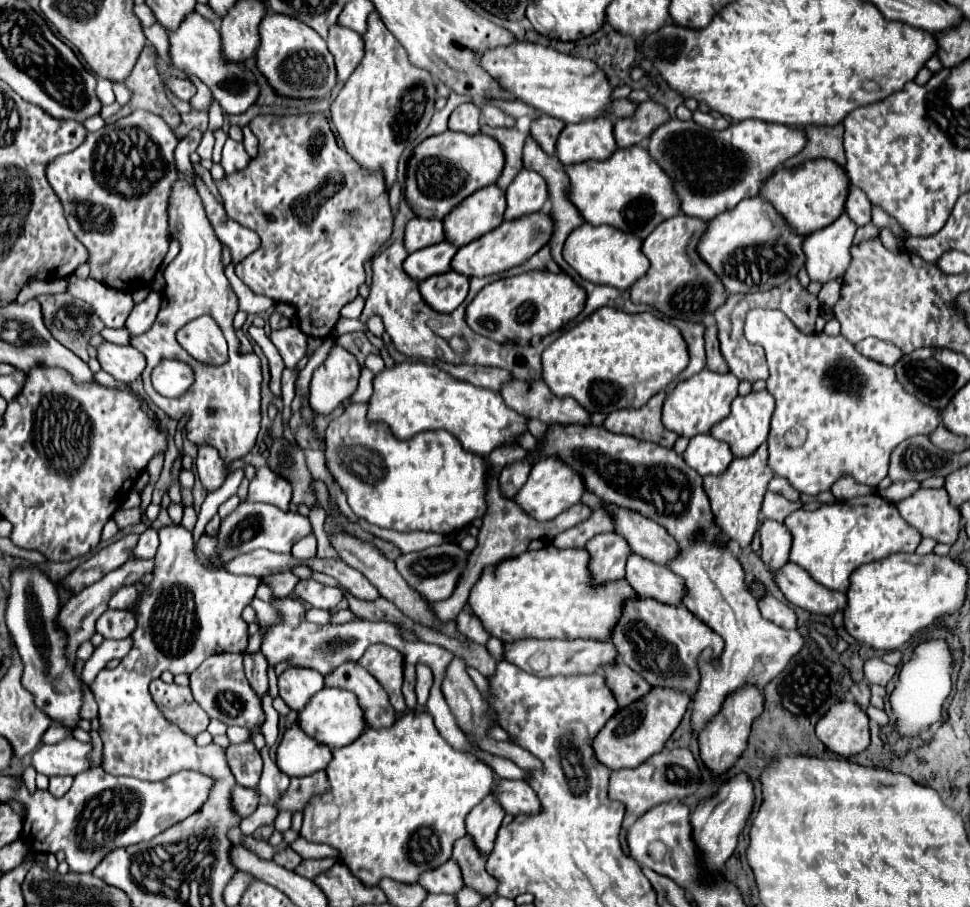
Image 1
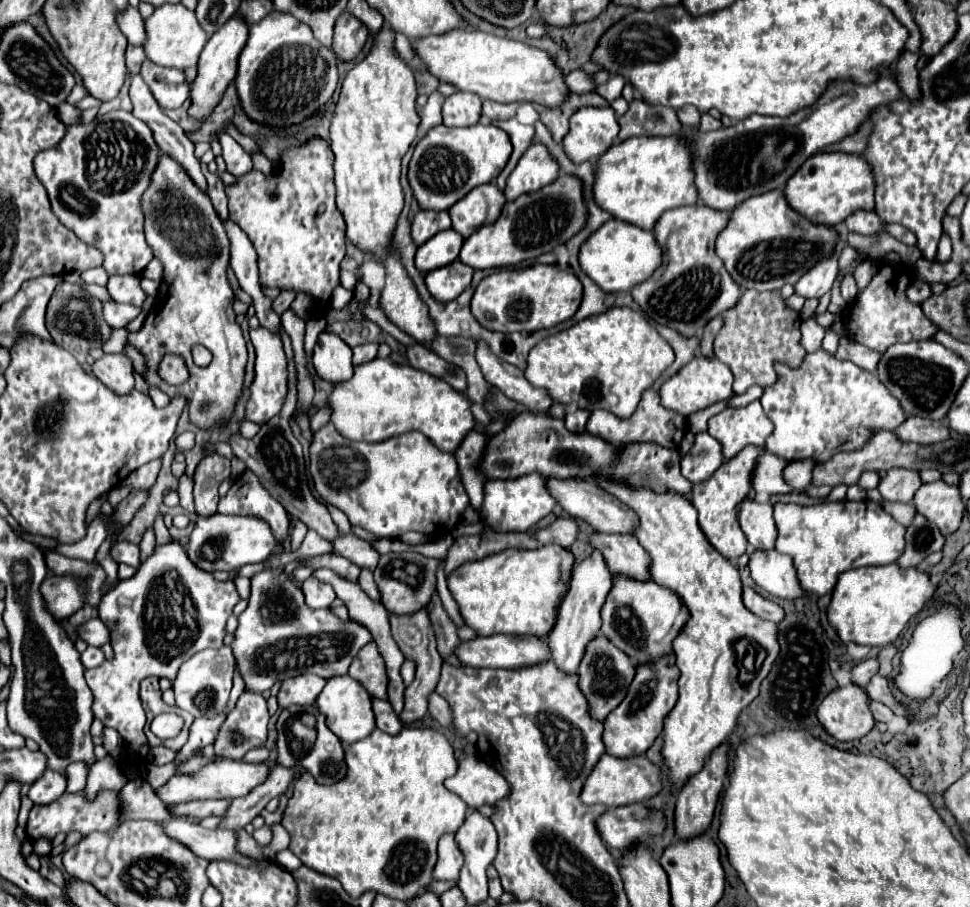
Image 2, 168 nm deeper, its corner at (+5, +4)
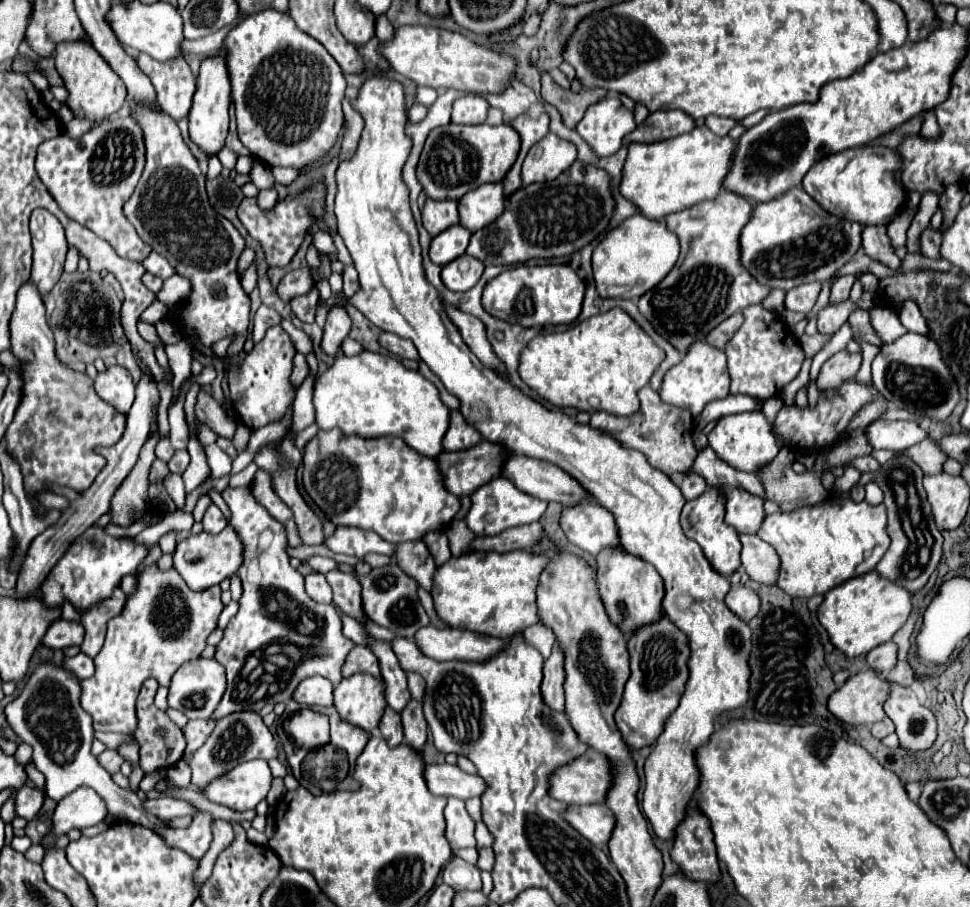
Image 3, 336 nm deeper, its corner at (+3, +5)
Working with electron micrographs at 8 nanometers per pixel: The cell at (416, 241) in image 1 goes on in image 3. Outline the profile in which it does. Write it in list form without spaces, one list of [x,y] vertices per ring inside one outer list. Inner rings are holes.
[[[427,199],[423,205],[423,227],[435,237],[451,225],[459,223],[457,201],[433,201]]]

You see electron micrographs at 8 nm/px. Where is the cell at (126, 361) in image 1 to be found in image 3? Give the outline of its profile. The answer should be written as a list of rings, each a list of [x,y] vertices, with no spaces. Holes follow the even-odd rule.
[[[119,365],[107,367],[105,373],[99,373],[95,379],[95,393],[113,405],[119,413],[127,413],[135,399],[135,383],[127,369]]]

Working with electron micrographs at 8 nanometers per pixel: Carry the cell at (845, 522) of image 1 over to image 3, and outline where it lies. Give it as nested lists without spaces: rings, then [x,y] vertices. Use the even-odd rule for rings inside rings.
[[[849,493],[837,495],[837,501],[831,505],[815,505],[811,509],[805,507],[805,509],[791,511],[791,513],[777,511],[777,513],[765,517],[763,527],[759,527],[757,535],[763,541],[767,541],[775,549],[775,553],[779,555],[779,577],[777,577],[775,585],[791,597],[805,597],[805,599],[809,599],[811,595],[817,595],[817,593],[823,595],[847,579],[853,579],[853,577],[873,571],[891,541],[887,535],[885,505],[873,507],[867,501],[857,503],[849,497]]]

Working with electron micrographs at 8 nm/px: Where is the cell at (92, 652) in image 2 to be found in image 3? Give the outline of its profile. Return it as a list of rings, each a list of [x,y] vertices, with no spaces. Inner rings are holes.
[[[79,653],[79,655],[75,655],[75,657],[65,657],[65,659],[61,661],[61,665],[63,665],[63,669],[67,669],[67,671],[71,671],[75,677],[79,677],[79,681],[91,677],[93,671],[95,671],[93,659],[87,657],[87,655],[83,655],[83,653]]]

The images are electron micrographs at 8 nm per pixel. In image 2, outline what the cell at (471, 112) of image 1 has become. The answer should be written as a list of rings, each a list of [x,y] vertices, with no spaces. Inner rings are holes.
[[[457,92],[449,96],[443,104],[443,124],[445,126],[473,126],[481,116],[481,98],[477,94]]]

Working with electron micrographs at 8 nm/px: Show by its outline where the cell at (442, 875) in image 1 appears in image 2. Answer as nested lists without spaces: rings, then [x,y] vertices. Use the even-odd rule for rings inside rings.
[[[447,834],[439,840],[439,860],[437,866],[433,868],[433,878],[435,880],[457,880],[459,878],[459,868],[463,864],[463,854],[457,848],[455,836]]]

